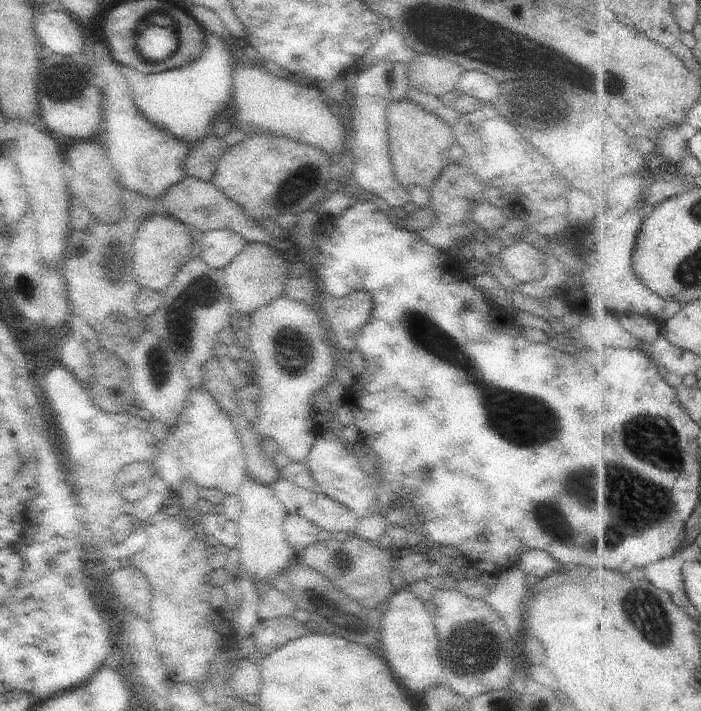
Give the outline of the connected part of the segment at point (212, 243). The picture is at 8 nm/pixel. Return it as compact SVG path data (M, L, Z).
M214 229L201 234L202 260L215 269L226 268L246 246L247 240L239 233L230 229Z

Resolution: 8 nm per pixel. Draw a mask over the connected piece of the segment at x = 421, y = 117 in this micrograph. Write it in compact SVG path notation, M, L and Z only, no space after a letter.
M390 100L386 106L389 150L396 180L406 188L420 186L432 190L442 172L451 164L448 157L455 139L453 130L436 114L424 110L414 100Z

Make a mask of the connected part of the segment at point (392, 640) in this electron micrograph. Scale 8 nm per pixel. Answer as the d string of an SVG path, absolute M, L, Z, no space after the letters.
M399 585L377 626L381 632L380 651L394 674L398 674L398 678L404 682L408 692L425 694L442 681L441 642L435 618L427 612L425 603L409 586Z

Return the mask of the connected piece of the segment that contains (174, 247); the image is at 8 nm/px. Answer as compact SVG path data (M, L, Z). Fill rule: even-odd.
M168 212L150 214L140 226L134 240L134 252L131 266L135 279L141 287L151 288L158 292L165 290L175 281L176 275L190 260L193 236L190 228Z

